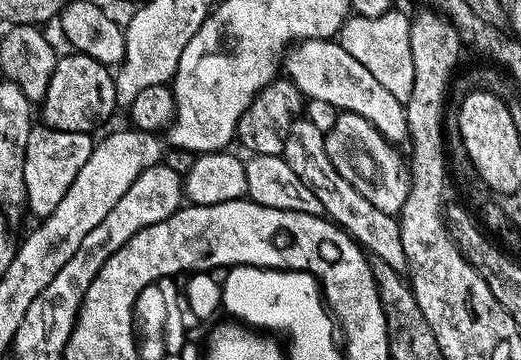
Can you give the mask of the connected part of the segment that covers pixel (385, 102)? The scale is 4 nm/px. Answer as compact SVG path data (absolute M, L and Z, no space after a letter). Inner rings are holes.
M312 39L297 42L285 54L284 73L302 92L303 98L312 101L320 99L324 103L332 103L334 109L343 113L355 113L368 119L368 123L372 123L372 127L376 127L376 131L380 131L380 135L391 143L405 142L409 138L405 104L396 99L396 95L390 94L376 80L376 75L372 75L372 71L360 63L360 59L352 59L341 40Z

